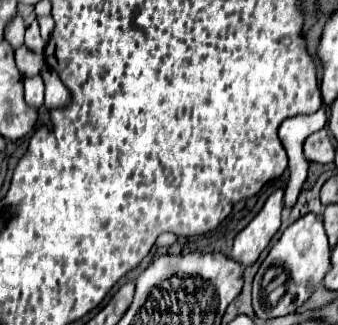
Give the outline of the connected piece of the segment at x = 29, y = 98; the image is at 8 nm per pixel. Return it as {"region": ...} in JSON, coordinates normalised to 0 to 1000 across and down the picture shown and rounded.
{"region":[[[118,231],[71,243],[71,298],[77,298],[77,317],[101,335],[112,335],[124,323],[124,311],[130,311],[130,252]]]}

